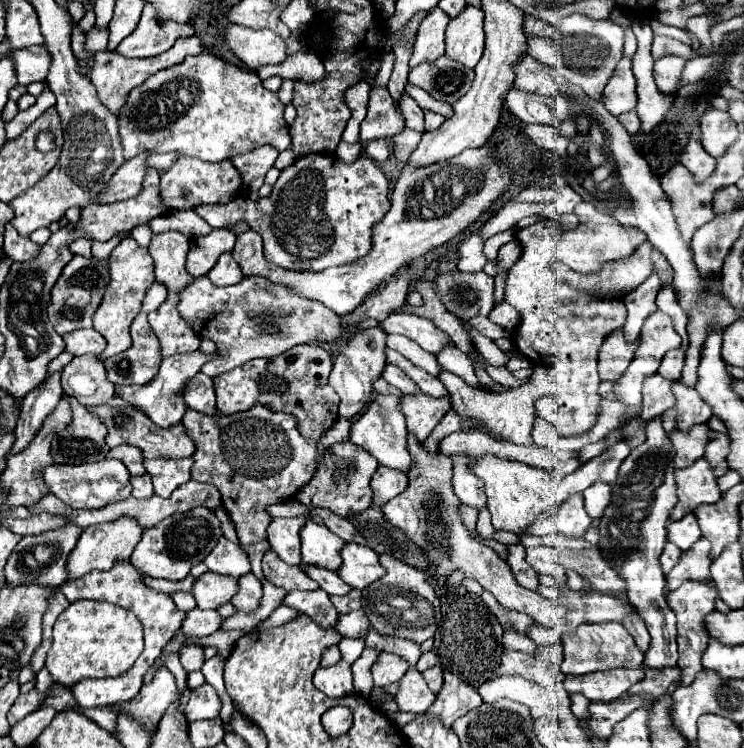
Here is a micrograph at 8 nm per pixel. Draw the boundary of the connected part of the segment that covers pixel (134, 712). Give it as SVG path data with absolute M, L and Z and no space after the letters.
M161 668L155 674L153 682L143 684L141 692L135 698L131 698L129 702L115 704L115 708L119 710L119 714L129 714L143 726L149 726L155 730L159 724L159 718L165 714L167 706L173 702L175 696L177 696L175 678L169 670Z

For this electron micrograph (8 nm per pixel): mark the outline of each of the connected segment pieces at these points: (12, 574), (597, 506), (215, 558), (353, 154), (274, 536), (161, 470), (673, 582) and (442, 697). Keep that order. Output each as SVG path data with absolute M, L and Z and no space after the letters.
M73 524L59 526L57 530L49 530L45 534L35 534L35 536L23 536L21 542L15 546L13 554L7 560L5 566L5 578L9 586L19 586L19 584L39 584L45 588L59 588L67 580L67 570L65 570L65 560L73 546L77 544L81 536L81 528Z
M595 482L593 486L589 486L583 492L585 498L585 510L591 518L601 518L603 510L609 506L611 502L611 486L605 482Z
M221 538L219 544L209 552L209 556L203 560L207 568L221 576L233 576L241 578L249 572L249 558L243 548L235 548L233 542L227 538Z
M339 142L339 148L337 148L337 158L341 158L343 162L355 162L363 152L363 146L361 142L355 142L355 144L347 144L347 142Z
M305 516L299 518L275 518L267 528L267 538L271 542L271 550L287 564L301 562L301 542L299 532L305 526Z
M157 458L157 460L145 460L143 464L153 480L153 492L161 498L171 496L171 492L177 486L191 480L193 458L181 458L181 460Z
M707 538L697 540L689 550L685 550L675 564L675 568L665 576L667 590L675 590L685 580L697 580L697 582L711 582L709 578L709 558L711 542Z
M445 670L443 674L445 674L443 690L437 694L437 700L431 704L427 712L439 716L445 726L451 726L457 718L481 706L483 700L473 686L461 682L461 678L457 678L451 670Z

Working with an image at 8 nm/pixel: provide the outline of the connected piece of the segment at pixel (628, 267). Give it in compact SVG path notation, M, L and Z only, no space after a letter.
M643 242L629 258L623 258L621 262L607 262L603 266L603 270L597 272L597 274L577 274L577 272L573 272L569 268L563 268L559 272L559 280L565 282L565 284L569 284L571 288L577 288L577 290L583 290L583 292L589 292L589 294L607 294L607 292L629 294L643 280L647 280L651 274L659 274L663 286L669 286L671 280L673 280L673 268L669 266L667 258L659 250L655 250L653 246L649 246L649 242Z

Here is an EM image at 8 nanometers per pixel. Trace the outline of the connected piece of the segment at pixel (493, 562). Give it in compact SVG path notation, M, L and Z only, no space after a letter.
M409 434L409 452L413 454L413 460L417 462L415 468L409 472L409 486L403 494L397 498L389 500L381 510L385 518L401 528L411 542L423 548L427 554L429 562L433 562L433 572L439 576L449 576L453 570L463 570L465 576L475 578L485 590L489 590L497 602L509 610L517 610L523 614L529 614L537 624L555 628L555 614L557 606L555 602L543 598L535 590L527 590L517 584L513 578L513 572L509 564L505 564L491 548L485 544L479 544L475 538L469 536L467 528L461 522L459 516L459 500L453 494L451 486L451 474L453 474L453 464L451 458L445 454L431 456L423 450L423 444L415 440L413 434Z

